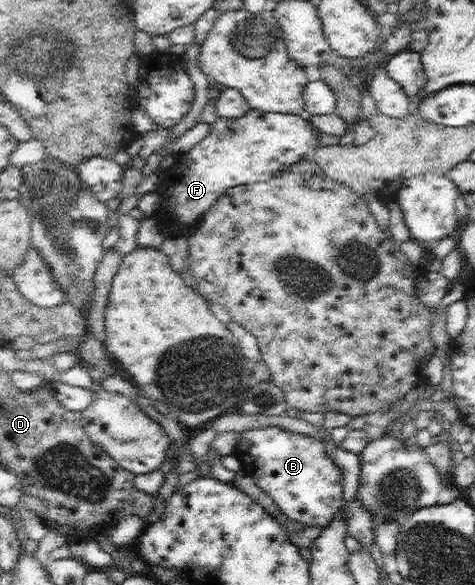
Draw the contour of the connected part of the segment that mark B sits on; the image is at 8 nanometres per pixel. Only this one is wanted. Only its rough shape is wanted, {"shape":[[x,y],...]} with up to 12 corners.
{"shape":[[239,433],[243,470],[281,512],[330,527],[344,473],[325,441]]}

